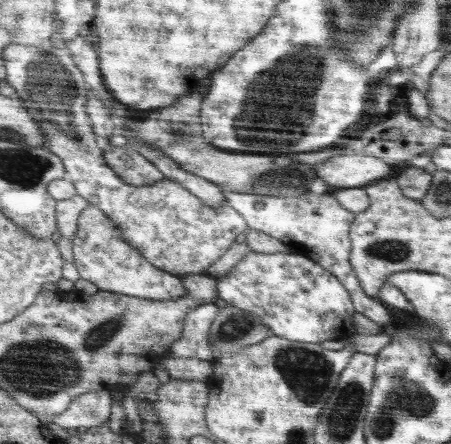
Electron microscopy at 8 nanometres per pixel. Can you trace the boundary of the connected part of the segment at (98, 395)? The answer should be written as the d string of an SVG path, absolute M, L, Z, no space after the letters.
M93 391L80 394L67 410L54 416L50 422L61 428L91 428L107 423L111 414L111 394L109 391Z

